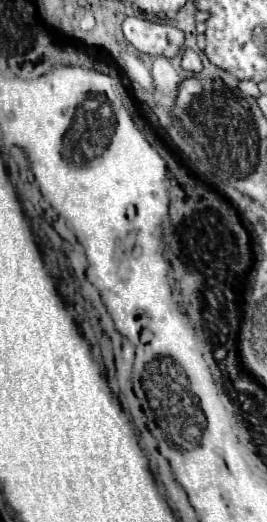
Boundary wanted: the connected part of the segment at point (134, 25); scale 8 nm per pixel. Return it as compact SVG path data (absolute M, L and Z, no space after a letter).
M126 17L122 31L138 51L148 55L176 57L184 47L184 33L178 27L152 23L144 17Z

